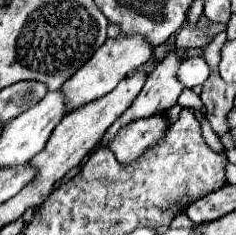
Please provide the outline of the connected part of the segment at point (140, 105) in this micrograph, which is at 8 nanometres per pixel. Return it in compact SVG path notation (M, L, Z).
M168 53L166 59L162 59L156 69L148 75L146 85L142 87L142 91L138 93L138 97L134 99L134 103L122 113L122 117L118 117L118 121L110 127L102 141L101 147L105 147L106 143L112 141L116 136L116 131L136 119L146 119L152 117L156 113L166 113L170 107L176 105L178 95L182 93L182 83L178 79L174 79L174 69L178 69L178 61L182 61L176 53Z

